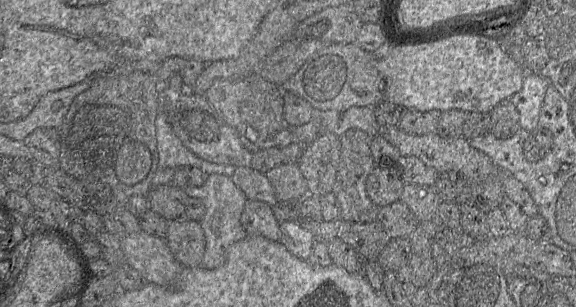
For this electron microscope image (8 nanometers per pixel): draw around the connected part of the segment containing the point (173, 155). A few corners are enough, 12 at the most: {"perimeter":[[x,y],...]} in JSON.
{"perimeter":[[161,111],[155,127],[159,168],[197,167]]}

